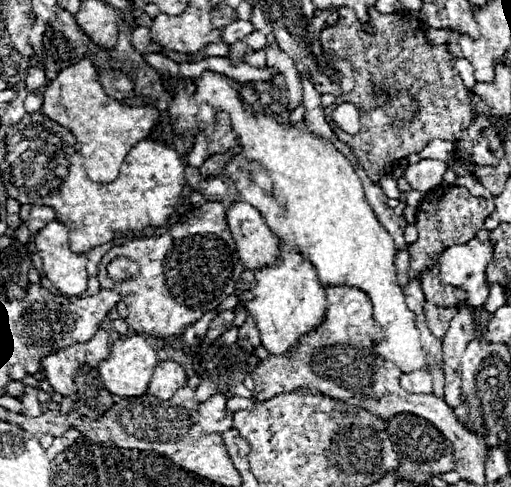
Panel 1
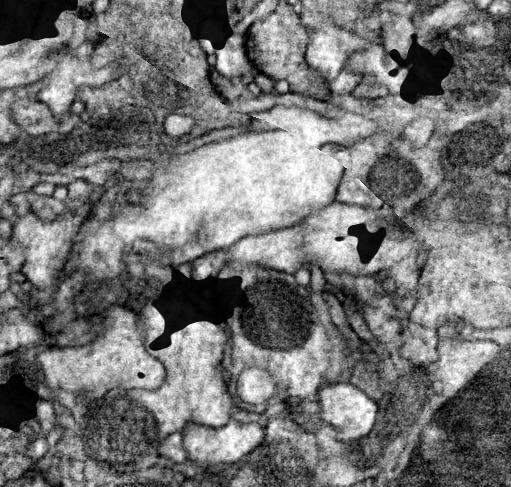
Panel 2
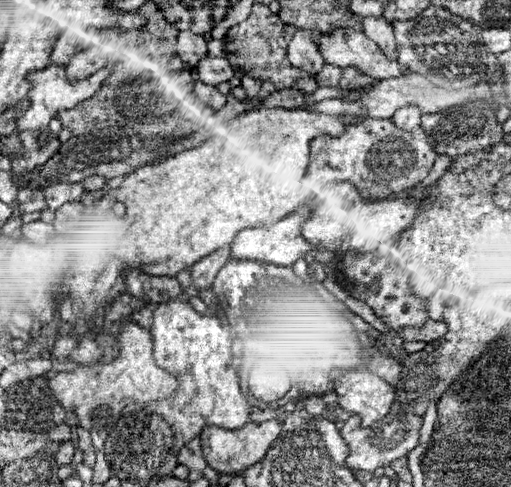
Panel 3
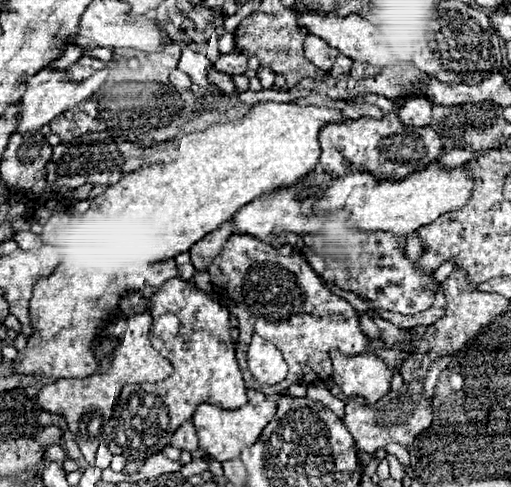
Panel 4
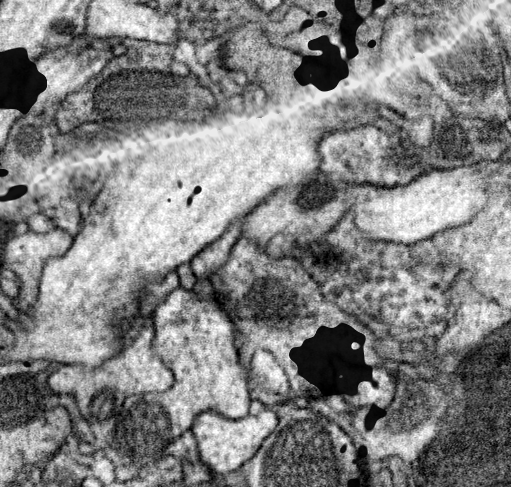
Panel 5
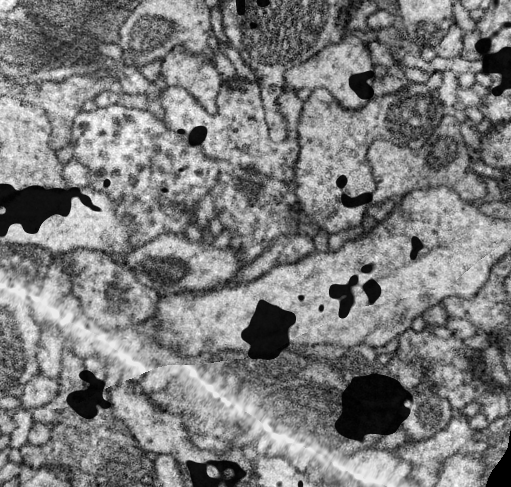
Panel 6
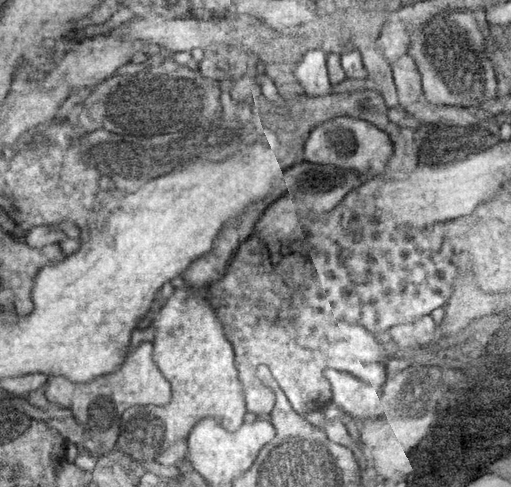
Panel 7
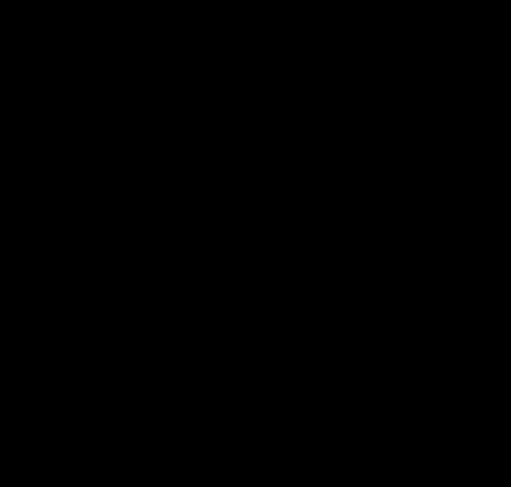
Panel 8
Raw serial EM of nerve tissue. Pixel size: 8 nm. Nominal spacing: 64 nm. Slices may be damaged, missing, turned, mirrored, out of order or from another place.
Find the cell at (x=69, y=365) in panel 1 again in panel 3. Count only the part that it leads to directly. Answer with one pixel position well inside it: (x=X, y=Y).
(x=395, y=438)

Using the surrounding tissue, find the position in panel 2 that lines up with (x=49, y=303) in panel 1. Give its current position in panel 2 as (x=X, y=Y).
(x=261, y=466)

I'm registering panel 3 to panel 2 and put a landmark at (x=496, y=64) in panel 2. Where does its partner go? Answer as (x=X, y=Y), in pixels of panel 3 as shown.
(x=477, y=35)

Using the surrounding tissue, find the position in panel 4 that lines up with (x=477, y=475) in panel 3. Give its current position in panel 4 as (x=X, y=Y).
(x=473, y=456)

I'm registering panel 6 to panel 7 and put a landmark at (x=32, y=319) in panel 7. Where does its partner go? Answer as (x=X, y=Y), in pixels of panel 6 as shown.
(x=499, y=255)

